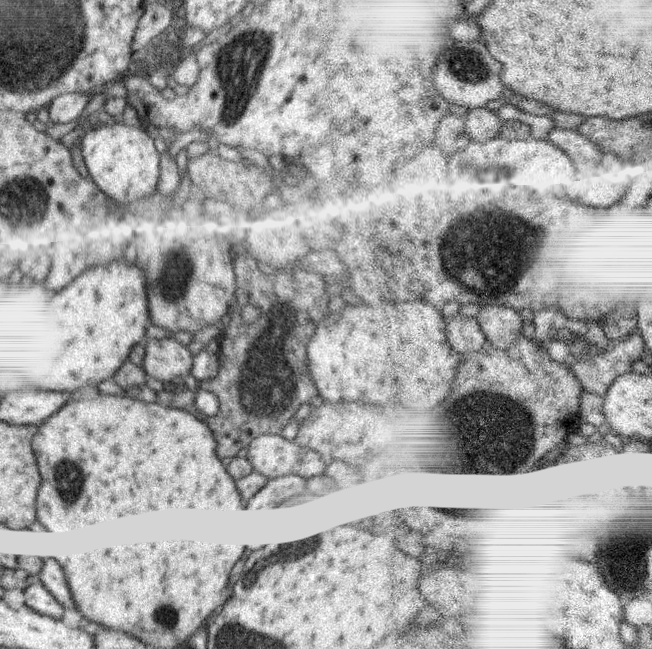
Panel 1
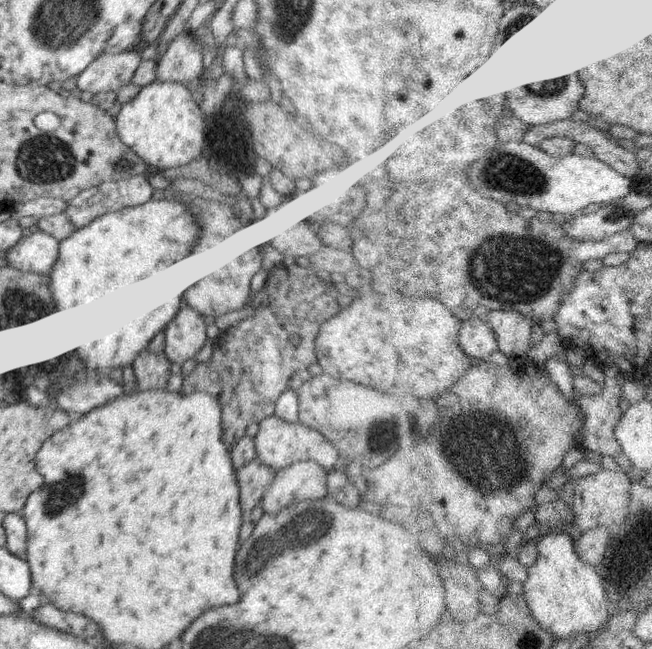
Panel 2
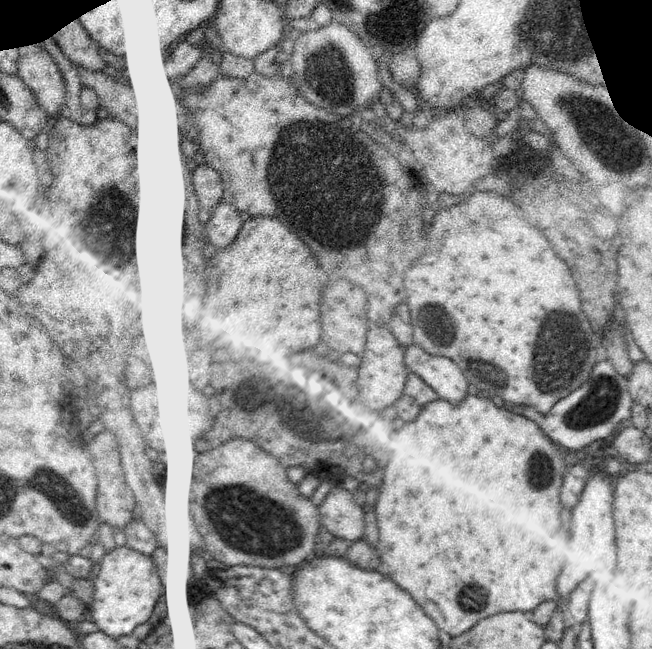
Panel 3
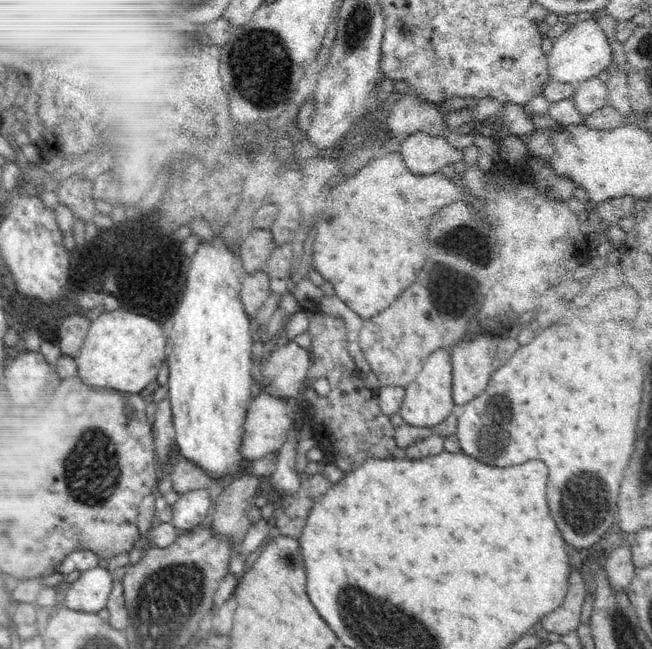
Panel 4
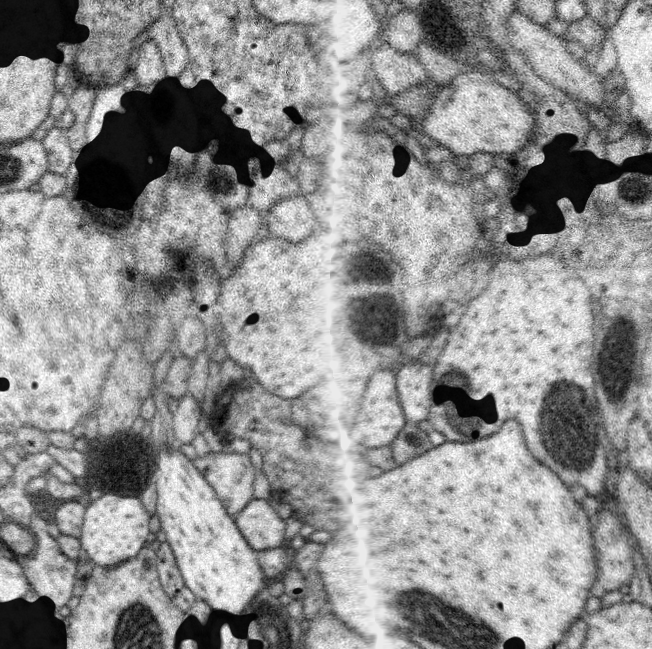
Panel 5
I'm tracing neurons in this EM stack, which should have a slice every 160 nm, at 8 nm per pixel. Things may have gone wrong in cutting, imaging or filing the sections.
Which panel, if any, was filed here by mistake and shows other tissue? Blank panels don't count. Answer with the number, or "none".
none

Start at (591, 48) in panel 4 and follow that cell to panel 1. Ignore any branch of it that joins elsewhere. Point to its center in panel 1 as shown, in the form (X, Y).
(639, 407)

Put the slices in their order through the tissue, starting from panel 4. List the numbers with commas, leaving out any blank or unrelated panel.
4, 5, 2, 1, 3

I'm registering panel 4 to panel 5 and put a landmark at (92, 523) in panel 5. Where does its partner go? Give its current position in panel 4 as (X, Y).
(92, 330)

